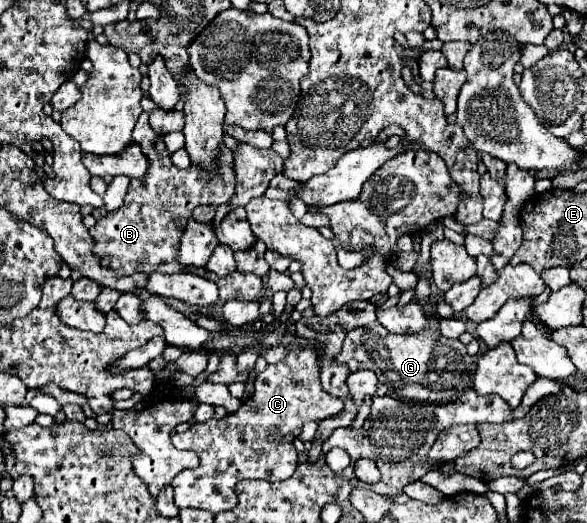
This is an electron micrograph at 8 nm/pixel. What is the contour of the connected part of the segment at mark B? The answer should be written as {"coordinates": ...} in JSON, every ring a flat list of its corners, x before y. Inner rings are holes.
{"coordinates":[[143,111,138,118,138,124,134,128,134,142,138,142,144,152,150,156,150,176,146,176,146,180,132,180,130,182,130,188,128,188,128,194,126,194,126,200,124,200,124,206,114,210,114,212,108,212,106,218,98,220,98,224,90,230,92,238,94,238,94,253,96,256,112,256,112,262,110,266,122,274,134,274,136,270,140,272,166,272,166,274,172,274,172,272,194,272,202,278,208,278,212,282,218,284,218,290,220,290,220,300,252,300,252,302,258,302,266,296,264,292,264,284,262,284,262,278,254,276,254,274,240,274,240,272,232,272,230,276,216,276,214,272,208,272,206,268,194,268,194,266,182,266,178,264,174,252,178,250,178,240,182,236,182,230,186,228,186,218,190,218,192,210,200,204,226,204,226,200,230,200,230,196,234,194,234,188,236,188,236,172,234,172,234,164,232,164,232,150,224,148,222,150,222,180,218,180,218,176,210,176,206,172,198,172,196,166,190,166,186,170,182,168,176,168,172,162,170,162,170,152,166,148,166,142,164,142,164,134,152,130,150,126,150,114]]}

